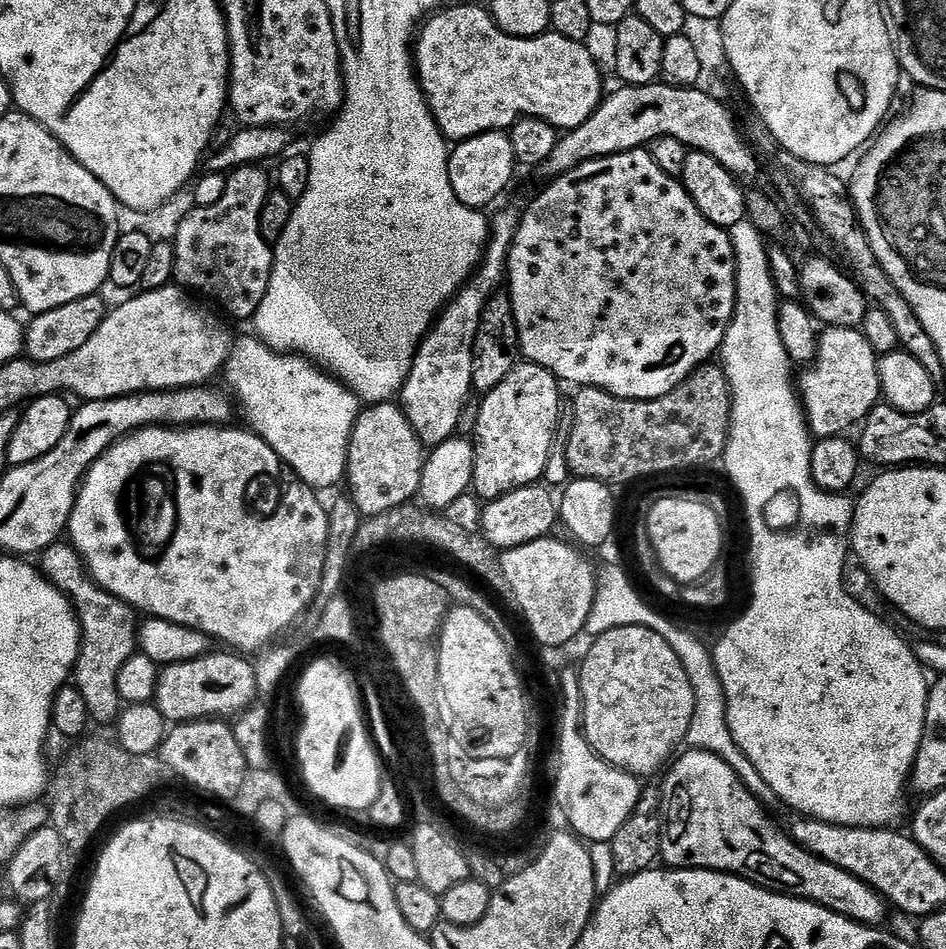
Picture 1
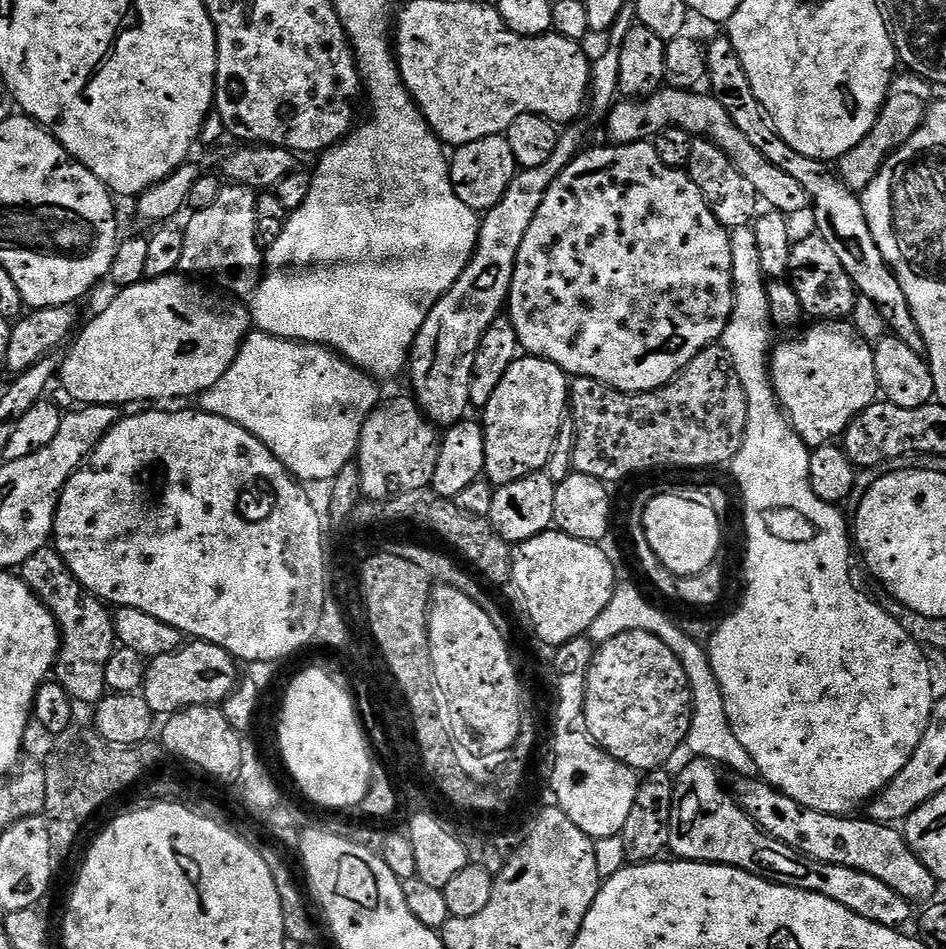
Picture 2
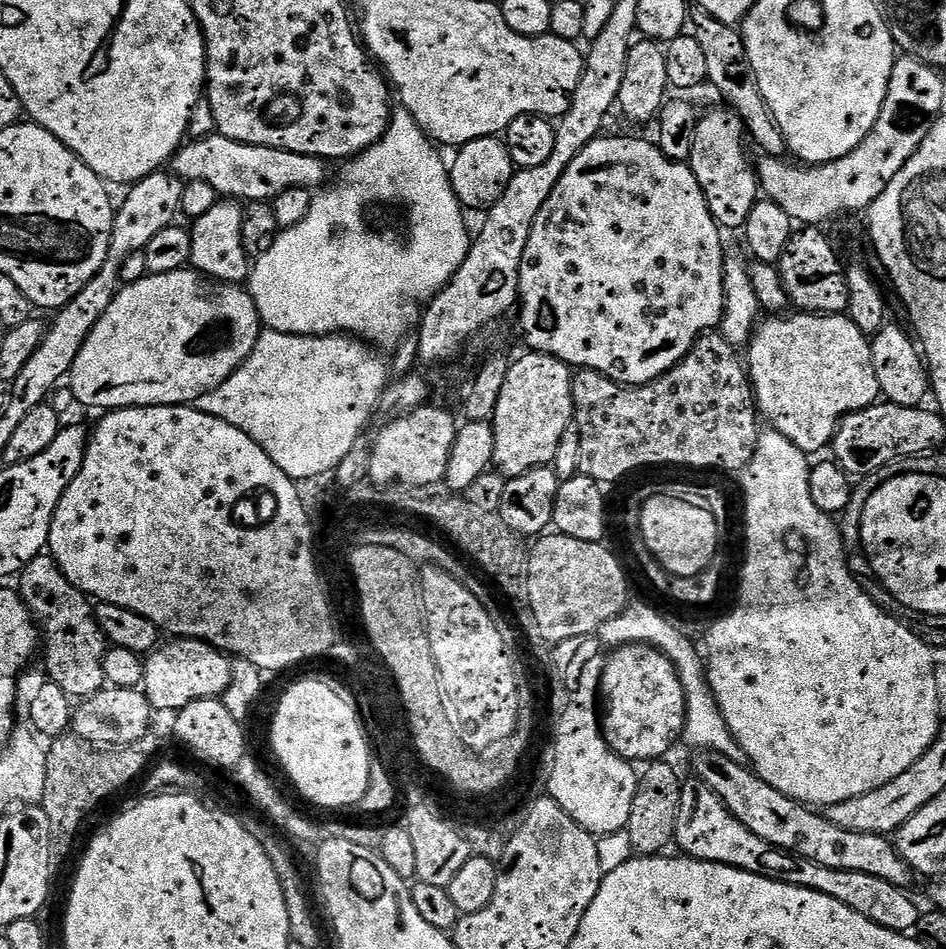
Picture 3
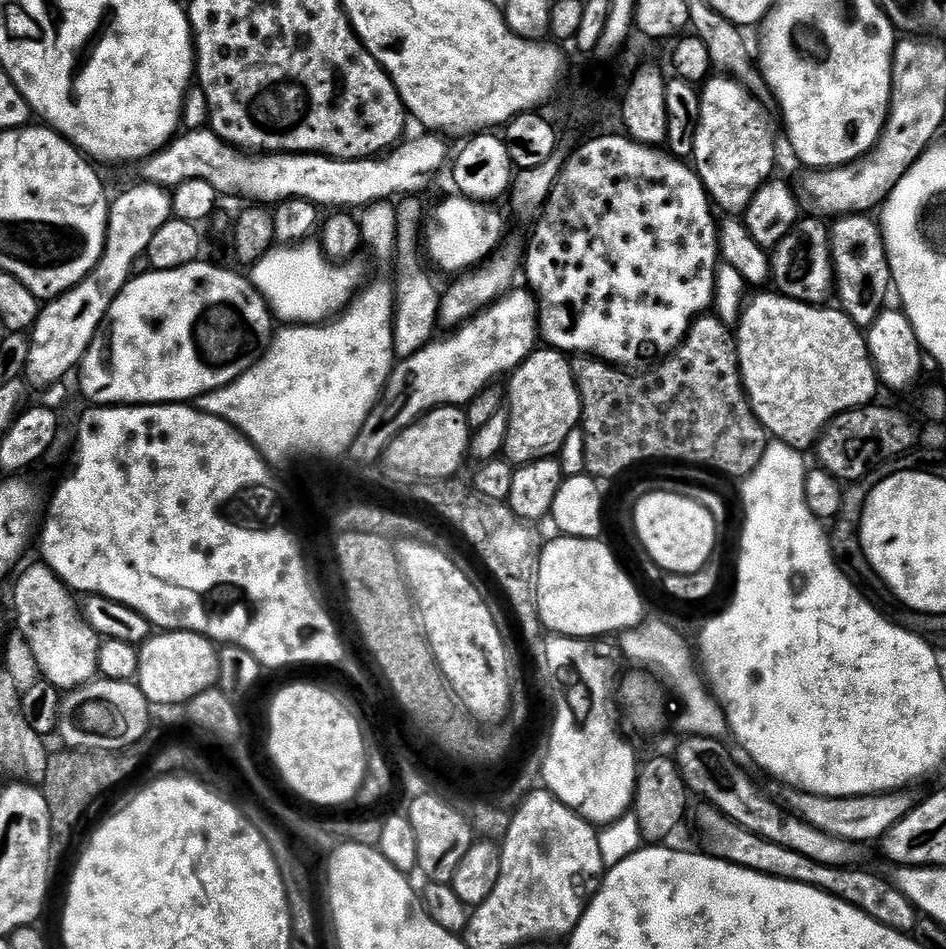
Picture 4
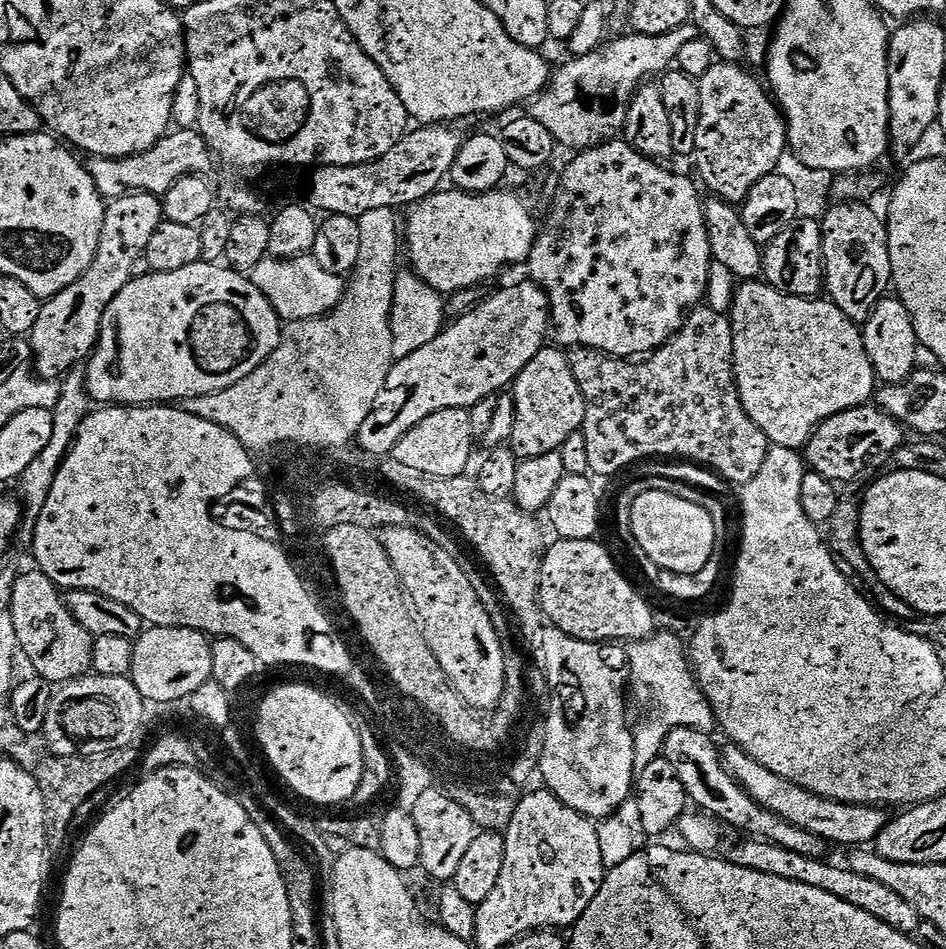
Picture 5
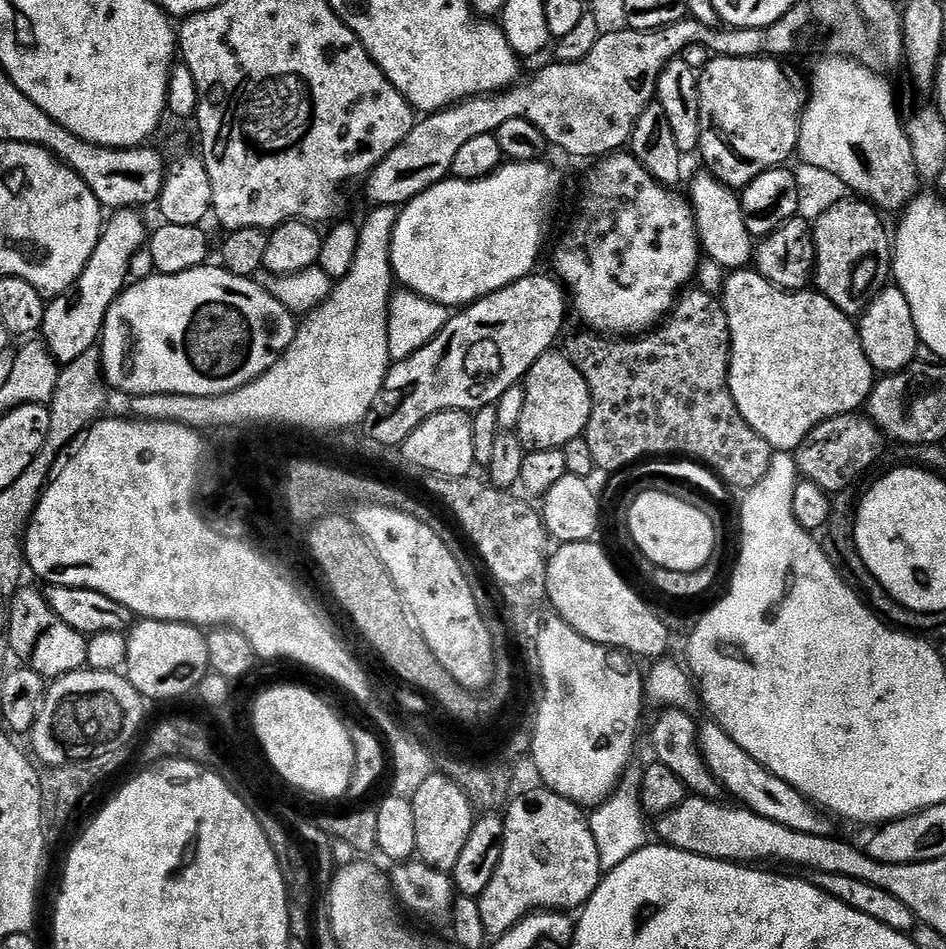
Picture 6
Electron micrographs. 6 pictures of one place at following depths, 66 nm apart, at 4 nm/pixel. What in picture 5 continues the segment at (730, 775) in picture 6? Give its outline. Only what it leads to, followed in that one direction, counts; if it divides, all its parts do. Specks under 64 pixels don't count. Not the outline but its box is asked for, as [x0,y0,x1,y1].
[722,742,890,845]

